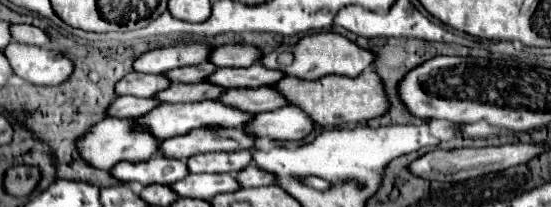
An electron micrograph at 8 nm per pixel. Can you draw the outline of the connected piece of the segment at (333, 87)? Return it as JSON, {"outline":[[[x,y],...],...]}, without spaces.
{"outline":[[[365,68],[359,76],[323,76],[319,80],[299,80],[293,76],[285,76],[279,84],[271,84],[271,88],[279,88],[293,106],[299,106],[307,116],[311,116],[313,124],[319,128],[339,128],[341,124],[363,122],[369,118],[377,118],[387,112],[389,102],[383,92],[383,84],[375,70]]]}

